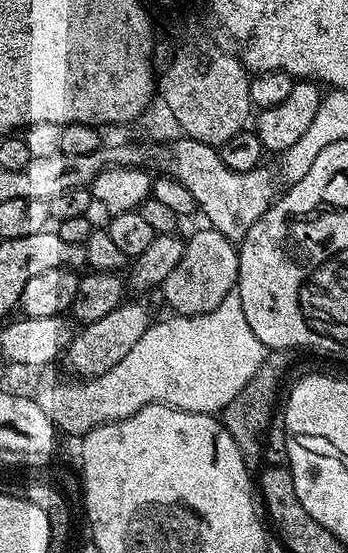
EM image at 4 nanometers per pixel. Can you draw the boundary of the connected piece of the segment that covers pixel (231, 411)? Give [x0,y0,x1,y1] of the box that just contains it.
[221,350,297,471]

